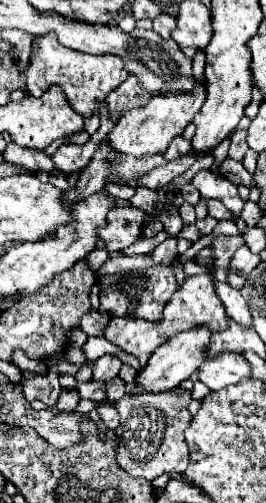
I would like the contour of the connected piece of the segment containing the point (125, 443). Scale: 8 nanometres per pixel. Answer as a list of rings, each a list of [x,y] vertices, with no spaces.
[[[181,387],[157,394],[126,394],[117,405],[121,413],[121,425],[115,431],[117,433],[117,465],[131,477],[141,477],[147,481],[153,481],[155,477],[163,473],[185,473],[185,469],[189,467],[189,449],[185,443],[183,431],[187,429],[191,421],[191,413],[187,411],[189,403],[191,403],[191,395],[189,391],[183,391]]]

